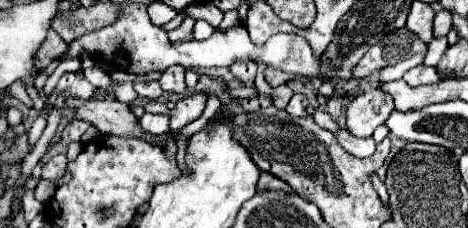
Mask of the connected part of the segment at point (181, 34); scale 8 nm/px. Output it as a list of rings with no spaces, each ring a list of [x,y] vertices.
[[[187,17],[175,31],[169,31],[169,39],[175,43],[175,41],[185,41],[187,35],[193,31],[195,21],[191,17]]]

